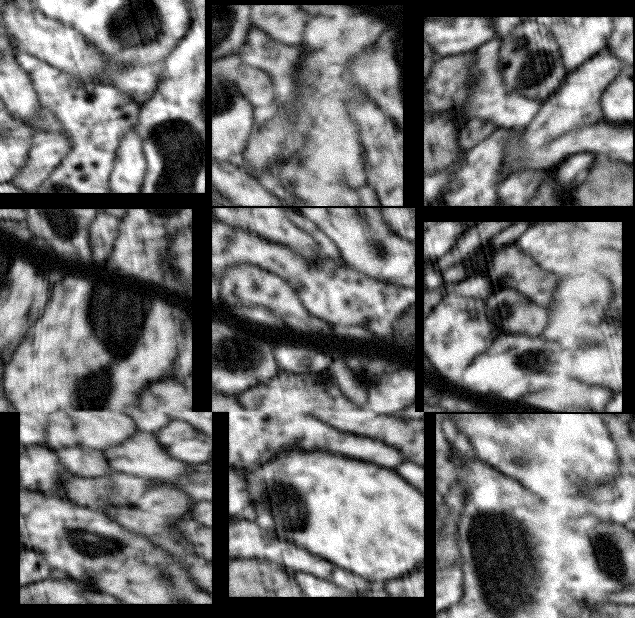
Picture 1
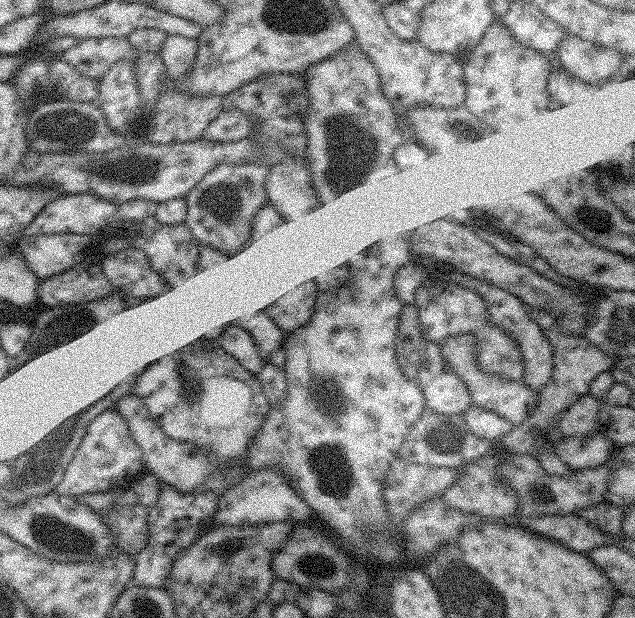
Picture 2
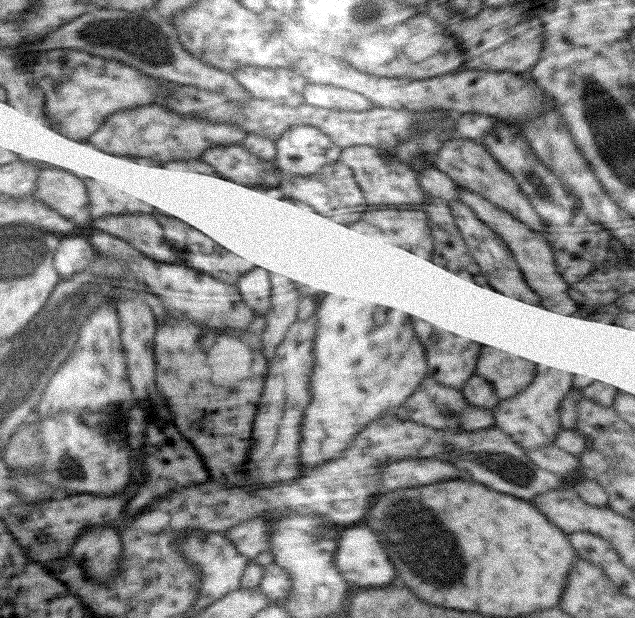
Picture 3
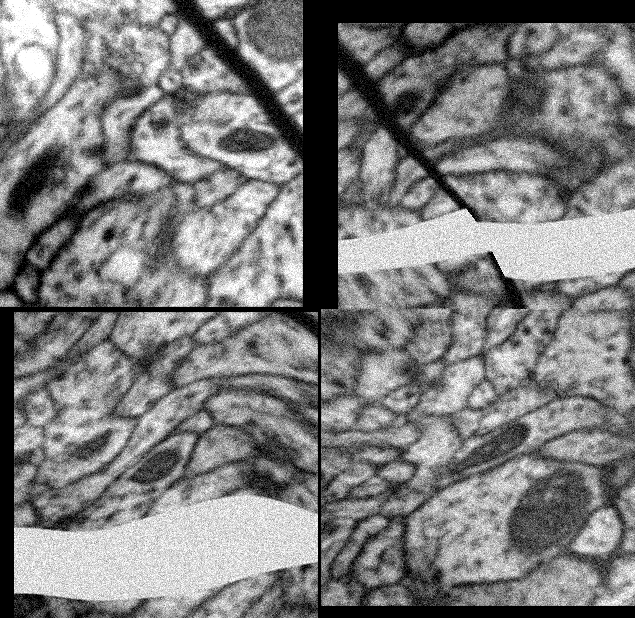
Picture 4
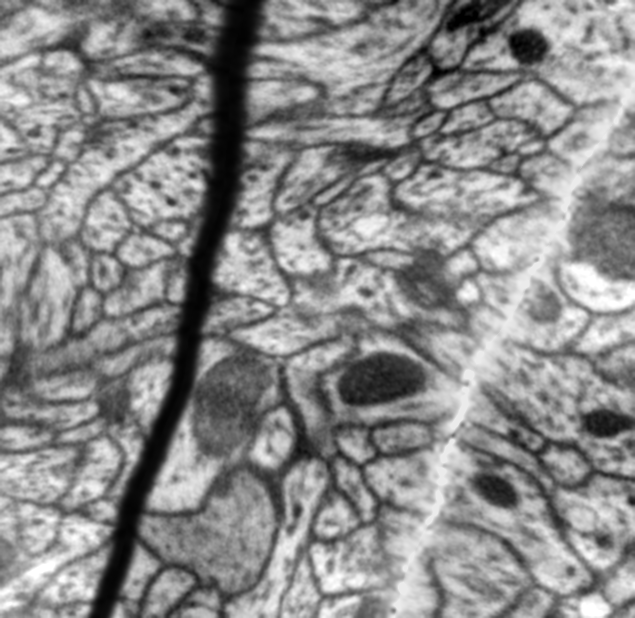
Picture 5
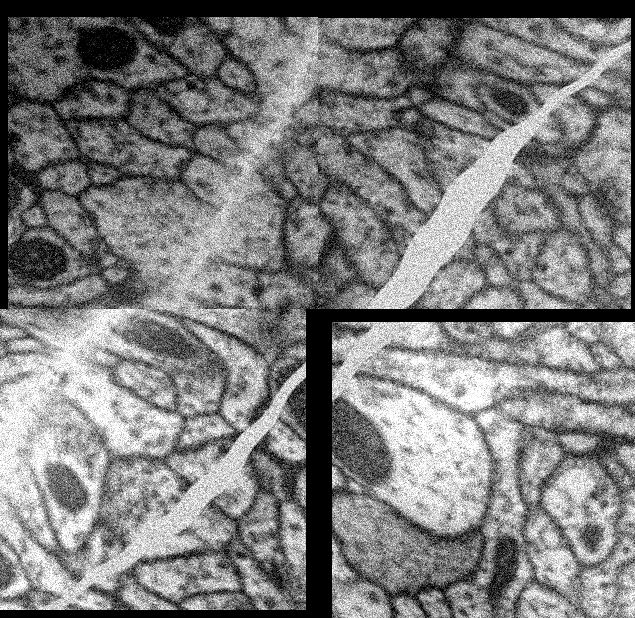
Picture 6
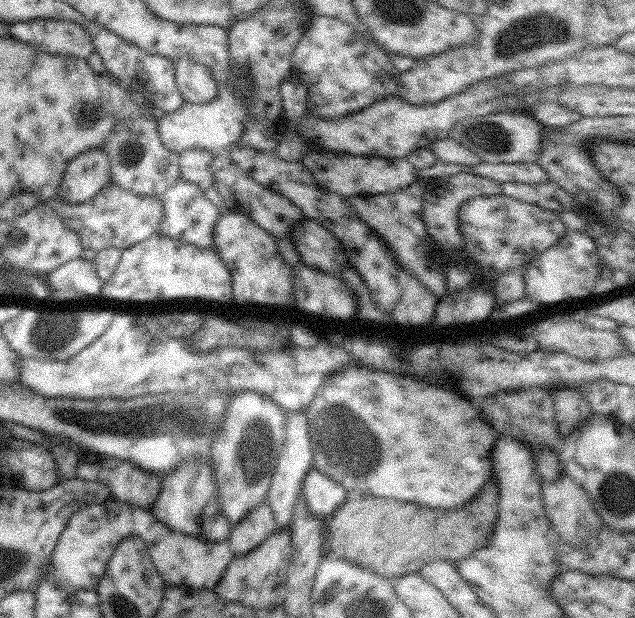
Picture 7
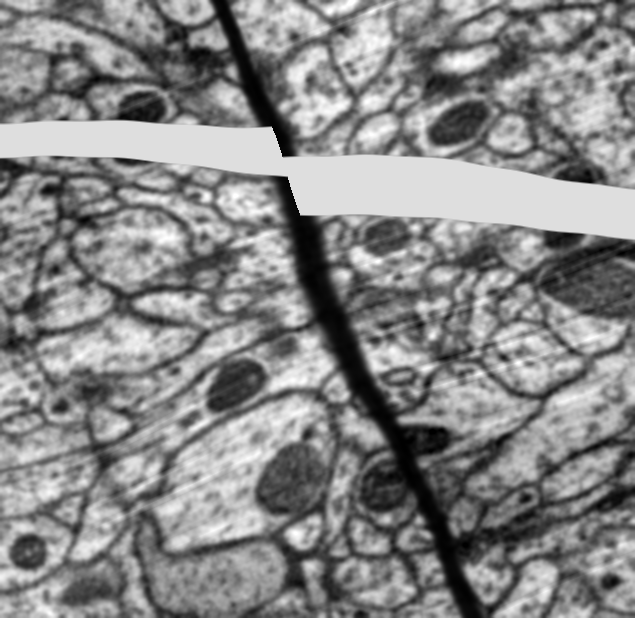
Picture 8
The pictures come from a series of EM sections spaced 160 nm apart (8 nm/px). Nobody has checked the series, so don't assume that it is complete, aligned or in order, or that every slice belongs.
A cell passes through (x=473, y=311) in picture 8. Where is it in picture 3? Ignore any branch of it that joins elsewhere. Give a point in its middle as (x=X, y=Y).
(x=109, y=196)

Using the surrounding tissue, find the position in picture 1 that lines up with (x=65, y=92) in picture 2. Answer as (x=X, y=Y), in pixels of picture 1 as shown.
(x=509, y=284)

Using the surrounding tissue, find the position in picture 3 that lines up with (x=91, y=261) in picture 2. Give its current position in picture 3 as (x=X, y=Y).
(x=155, y=216)

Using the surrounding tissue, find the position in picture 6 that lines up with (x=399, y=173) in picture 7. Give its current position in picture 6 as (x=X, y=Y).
(x=395, y=116)

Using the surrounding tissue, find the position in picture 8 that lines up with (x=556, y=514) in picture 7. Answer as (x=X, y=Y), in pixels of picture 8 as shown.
(x=84, y=575)

